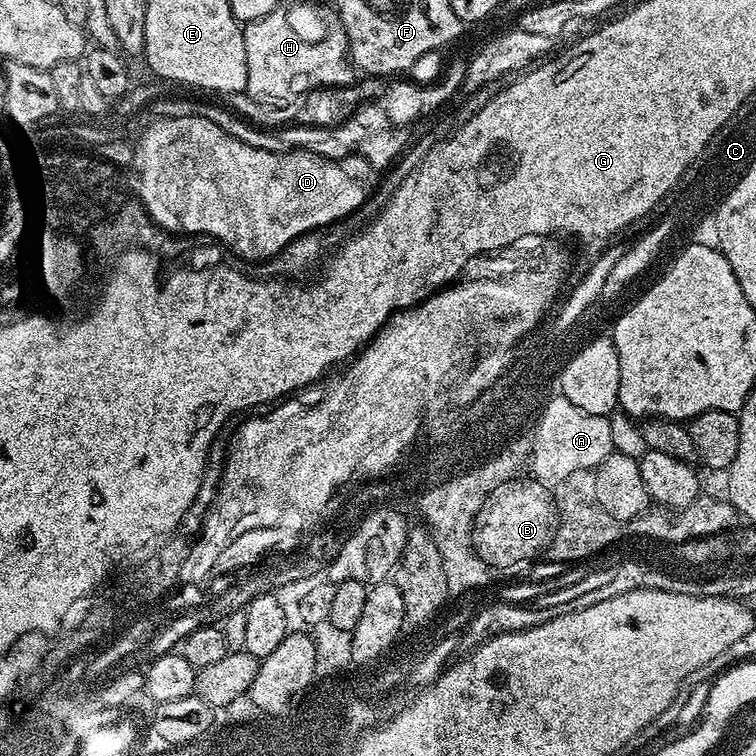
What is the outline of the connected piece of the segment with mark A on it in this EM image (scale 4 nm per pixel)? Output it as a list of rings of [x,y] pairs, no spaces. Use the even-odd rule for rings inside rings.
[[[556,400],[552,407],[548,408],[544,423],[540,424],[539,436],[530,444],[532,450],[531,471],[536,474],[544,474],[547,468],[553,468],[560,472],[561,477],[570,475],[572,471],[595,470],[614,450],[612,444],[616,436],[612,433],[611,419],[608,416],[594,414],[592,417],[584,415],[584,411],[577,411],[564,400]]]

